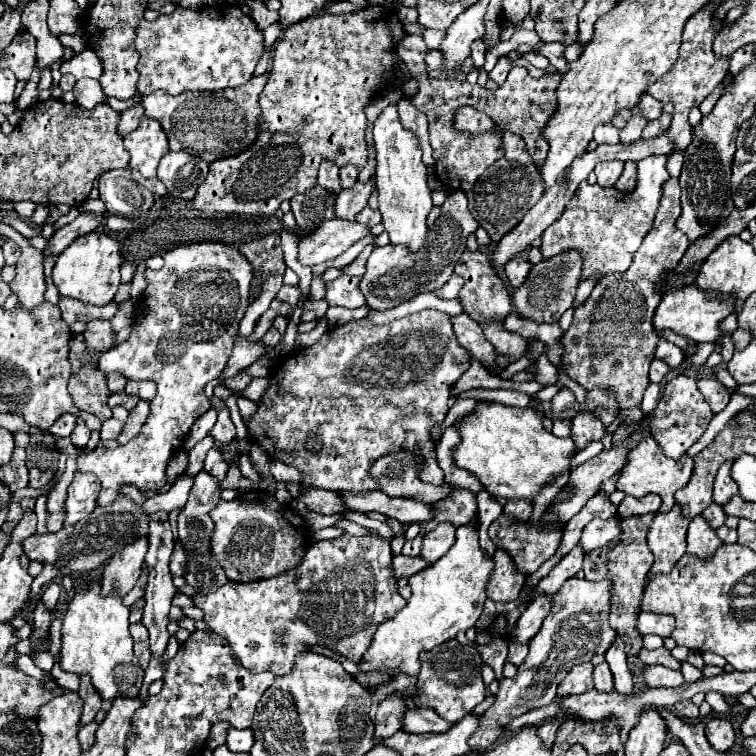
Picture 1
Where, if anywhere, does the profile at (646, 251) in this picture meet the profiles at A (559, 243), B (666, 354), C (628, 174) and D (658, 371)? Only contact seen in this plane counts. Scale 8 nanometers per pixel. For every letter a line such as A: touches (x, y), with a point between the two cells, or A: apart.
A: touches (644, 236)
B: touches (655, 348)
C: apart
D: touches (648, 370)

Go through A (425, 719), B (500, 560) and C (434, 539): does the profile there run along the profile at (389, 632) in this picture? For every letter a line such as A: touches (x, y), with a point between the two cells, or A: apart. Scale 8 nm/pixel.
A: apart
B: touches (490, 576)
C: touches (449, 547)

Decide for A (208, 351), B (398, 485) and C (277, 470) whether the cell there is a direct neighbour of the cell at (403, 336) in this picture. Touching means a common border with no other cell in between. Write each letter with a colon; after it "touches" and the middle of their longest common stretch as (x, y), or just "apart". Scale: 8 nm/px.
A: apart
B: touches (384, 456)
C: touches (291, 466)

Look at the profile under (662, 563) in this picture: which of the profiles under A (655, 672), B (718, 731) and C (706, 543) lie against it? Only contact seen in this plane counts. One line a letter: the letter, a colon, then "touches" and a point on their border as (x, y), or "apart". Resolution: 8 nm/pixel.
A: apart
B: apart
C: touches (686, 534)

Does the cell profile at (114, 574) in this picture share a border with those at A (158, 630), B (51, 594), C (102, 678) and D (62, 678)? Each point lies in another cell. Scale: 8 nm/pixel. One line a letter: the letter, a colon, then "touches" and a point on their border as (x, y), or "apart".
A: touches (147, 549)
B: apart
C: touches (108, 594)
D: apart

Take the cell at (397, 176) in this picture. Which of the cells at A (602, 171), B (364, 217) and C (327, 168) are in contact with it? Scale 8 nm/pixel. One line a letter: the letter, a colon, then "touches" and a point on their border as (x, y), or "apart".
A: apart
B: touches (380, 214)
C: apart

